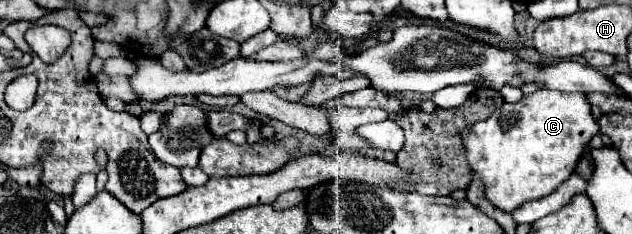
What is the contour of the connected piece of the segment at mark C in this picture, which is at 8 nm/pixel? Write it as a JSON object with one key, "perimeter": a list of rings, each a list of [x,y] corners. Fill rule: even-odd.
{"perimeter":[[[537,90],[521,98],[515,104],[503,104],[487,120],[475,122],[473,126],[459,132],[467,164],[473,172],[473,178],[479,178],[483,184],[485,198],[499,208],[501,212],[511,214],[515,208],[529,200],[539,200],[549,196],[561,182],[565,182],[589,140],[599,132],[599,124],[591,116],[591,104],[583,92],[559,92],[559,90]]]}

